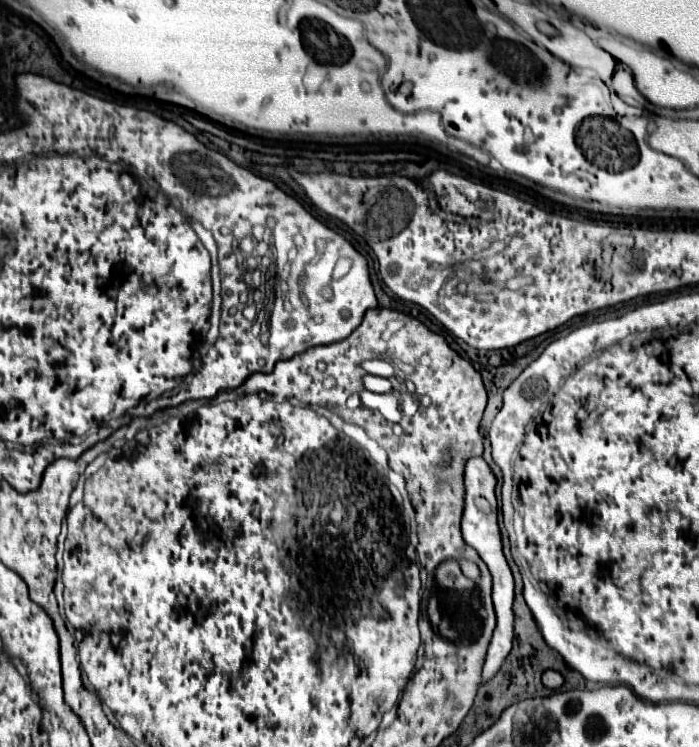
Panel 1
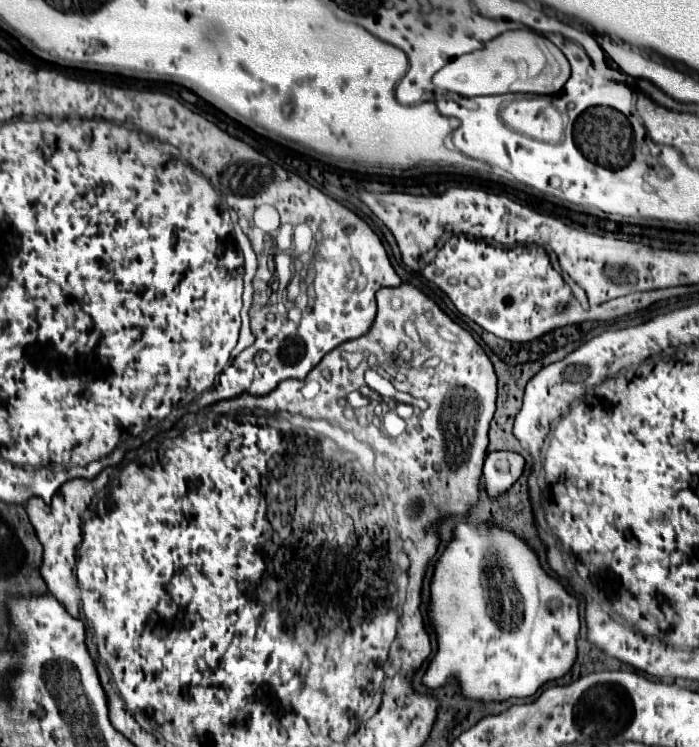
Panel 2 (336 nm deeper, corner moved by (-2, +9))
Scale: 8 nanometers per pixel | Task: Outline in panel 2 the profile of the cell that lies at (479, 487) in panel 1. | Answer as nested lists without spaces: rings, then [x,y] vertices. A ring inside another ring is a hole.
[[[493,451],[485,459],[483,477],[491,497],[507,491],[523,473],[525,459],[515,451]]]

